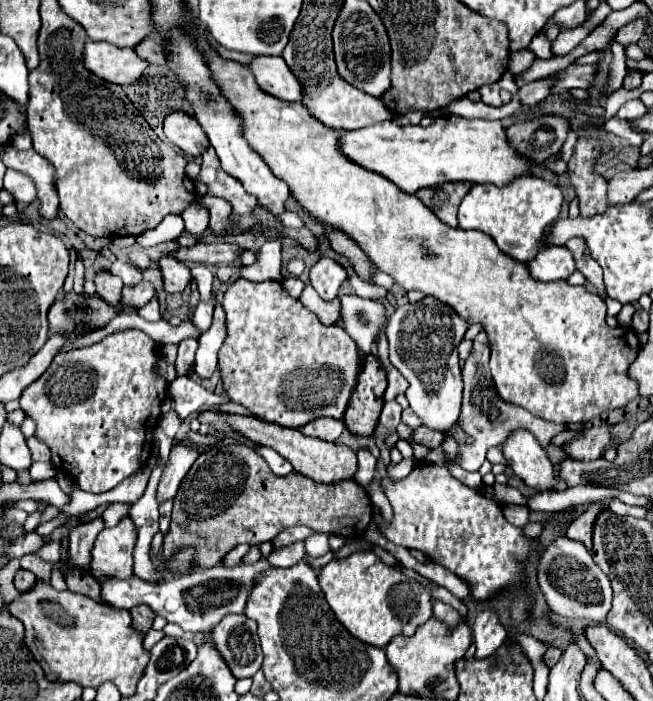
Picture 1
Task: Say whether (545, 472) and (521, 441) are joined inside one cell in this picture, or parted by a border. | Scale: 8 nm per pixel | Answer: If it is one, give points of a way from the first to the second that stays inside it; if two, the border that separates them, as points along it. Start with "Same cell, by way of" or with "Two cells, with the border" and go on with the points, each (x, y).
Same cell, by way of (527, 460)

